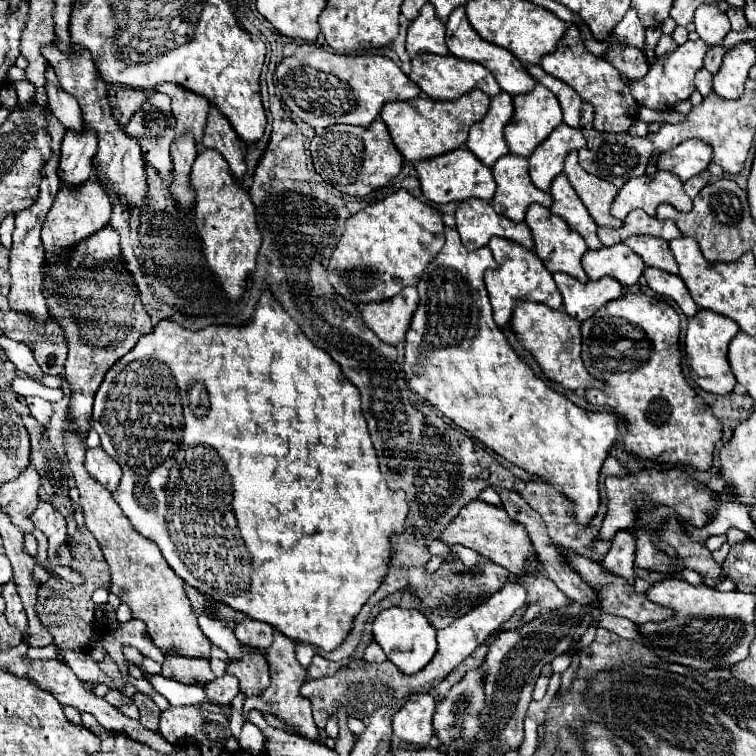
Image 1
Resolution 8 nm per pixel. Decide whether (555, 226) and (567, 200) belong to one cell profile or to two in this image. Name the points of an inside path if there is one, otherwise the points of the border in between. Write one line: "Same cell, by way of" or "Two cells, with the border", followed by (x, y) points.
Two cells, with the border (550, 209), (552, 214), (563, 218), (573, 231), (578, 232), (582, 236), (589, 249)

